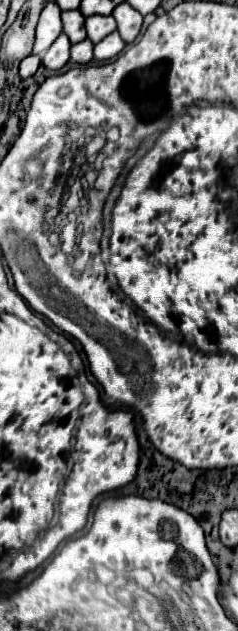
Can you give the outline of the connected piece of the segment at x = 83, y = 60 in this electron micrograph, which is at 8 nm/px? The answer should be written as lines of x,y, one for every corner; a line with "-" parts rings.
89,38
77,42
71,46
71,60
75,60
77,64
87,64
93,60
93,42
89,42

